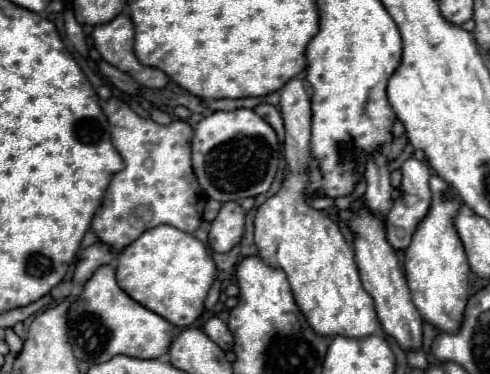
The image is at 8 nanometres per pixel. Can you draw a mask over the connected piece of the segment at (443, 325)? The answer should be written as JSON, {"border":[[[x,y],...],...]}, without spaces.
{"border":[[[436,174],[430,178],[430,190],[432,190],[432,208],[416,228],[410,246],[404,250],[404,272],[408,288],[412,292],[412,302],[422,314],[422,318],[434,328],[438,328],[438,332],[454,334],[462,328],[464,310],[468,304],[468,274],[470,274],[462,242],[452,222],[460,208],[460,200],[458,198],[452,198],[448,202],[442,200],[440,194],[448,192],[448,184]]]}

